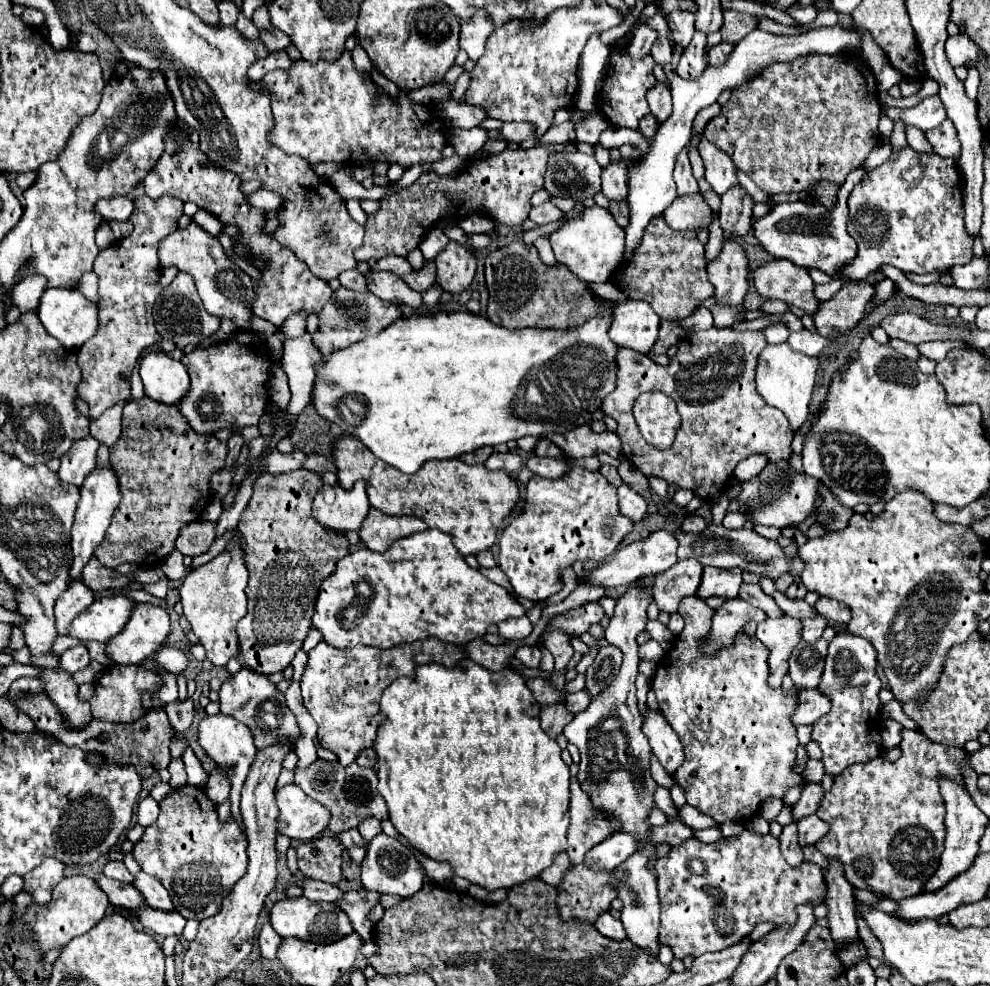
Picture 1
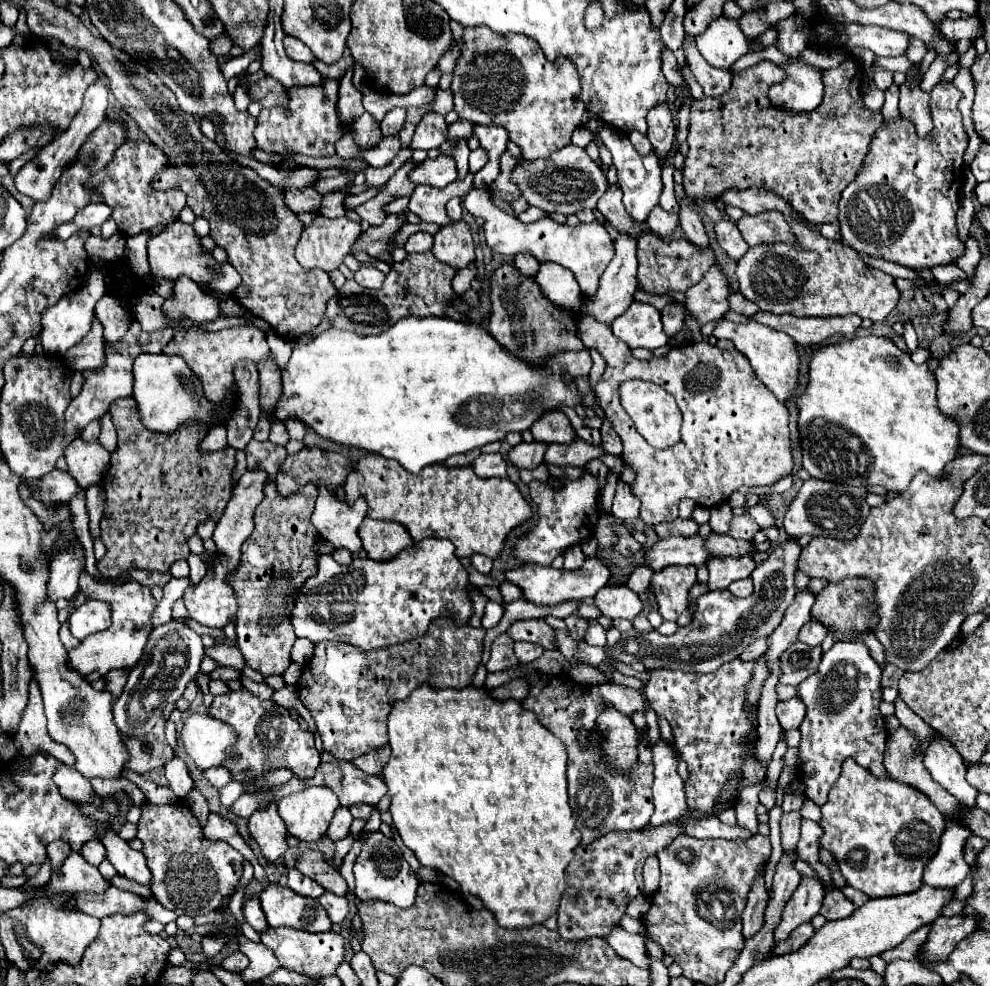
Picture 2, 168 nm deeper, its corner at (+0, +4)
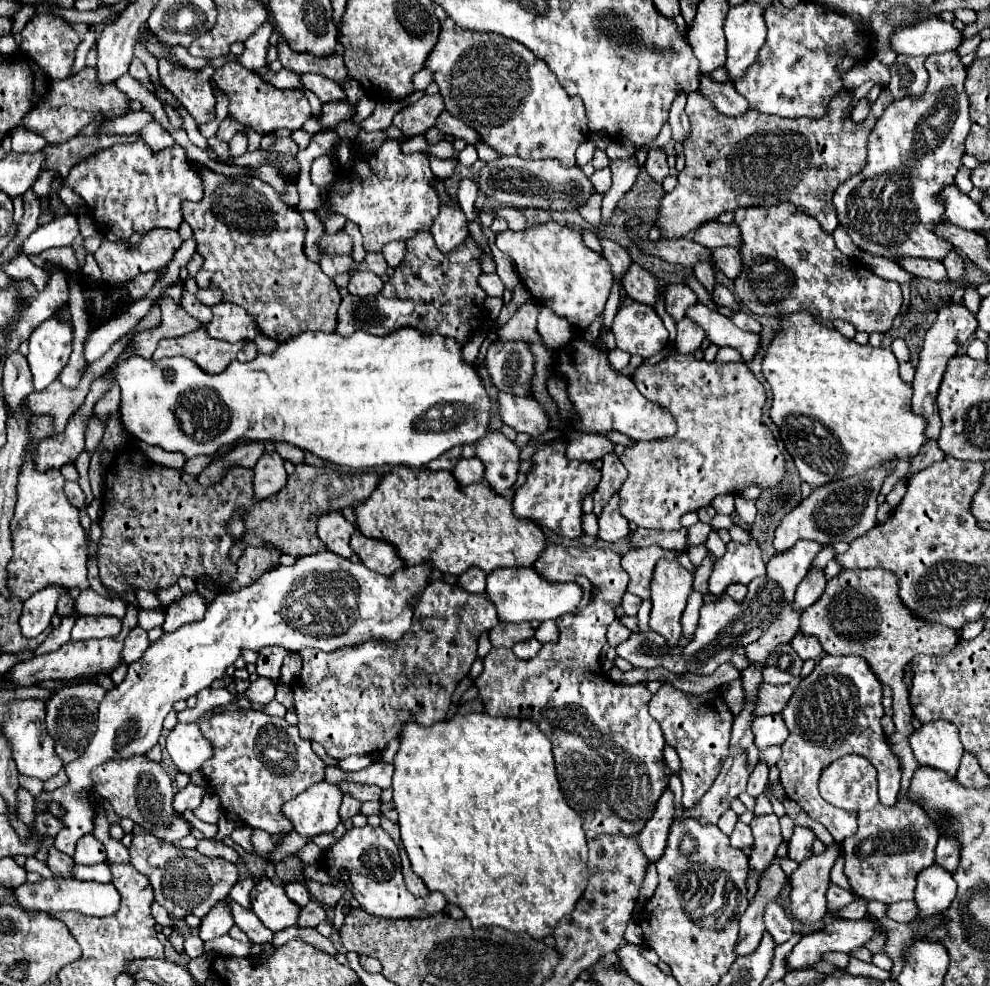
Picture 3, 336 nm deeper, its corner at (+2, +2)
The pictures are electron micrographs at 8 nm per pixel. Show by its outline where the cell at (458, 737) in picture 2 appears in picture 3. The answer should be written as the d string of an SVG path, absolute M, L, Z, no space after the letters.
M470 713L470 715L454 715L450 721L442 721L432 727L416 725L414 721L404 725L400 749L394 757L394 803L396 811L400 815L400 837L408 851L408 857L412 861L412 869L422 877L428 891L440 891L444 893L446 901L450 905L456 905L464 911L464 915L470 919L474 927L478 925L500 925L506 931L512 933L528 933L532 939L544 939L548 935L554 935L556 923L568 915L578 897L582 897L582 891L588 883L588 845L586 835L582 829L584 819L566 803L560 783L556 779L554 769L554 757L550 749L550 741L544 737L544 733L538 729L534 721L526 719L506 719L506 717L490 717L488 713Z

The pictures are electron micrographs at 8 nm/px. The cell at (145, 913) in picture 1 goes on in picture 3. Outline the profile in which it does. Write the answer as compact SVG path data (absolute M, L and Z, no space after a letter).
M40 879L38 883L26 883L14 889L14 895L18 903L24 909L36 909L44 913L56 913L56 911L78 911L94 917L104 917L114 911L118 911L120 897L112 883L96 883L96 881L78 881L78 879Z

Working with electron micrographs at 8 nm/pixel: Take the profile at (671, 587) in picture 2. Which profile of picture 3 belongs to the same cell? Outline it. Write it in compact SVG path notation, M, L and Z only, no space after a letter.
M660 559L654 567L654 577L652 577L652 613L650 613L650 629L660 633L668 645L678 645L678 639L682 637L682 625L680 617L686 607L688 595L692 593L692 573L684 569L678 561L672 559Z

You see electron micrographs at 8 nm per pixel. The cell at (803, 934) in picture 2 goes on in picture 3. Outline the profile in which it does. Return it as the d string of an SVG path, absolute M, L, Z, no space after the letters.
M770 901L770 905L766 905L762 919L766 921L766 929L774 937L776 945L780 945L792 937L792 921L786 917L784 909L776 901Z

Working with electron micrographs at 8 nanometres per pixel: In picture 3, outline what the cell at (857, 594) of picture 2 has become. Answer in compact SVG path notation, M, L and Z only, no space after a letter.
M842 569L840 575L828 579L820 599L802 611L800 633L818 637L828 655L860 655L862 659L866 659L878 681L894 691L892 707L896 733L890 737L890 749L902 761L900 793L906 795L910 777L920 763L914 761L914 753L908 745L908 737L914 727L910 725L912 709L908 703L908 687L902 681L904 669L914 655L950 653L960 641L960 635L942 623L928 623L906 609L898 595L898 575L890 573L888 569Z

